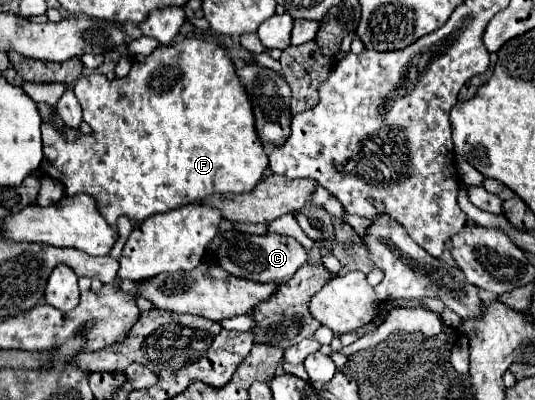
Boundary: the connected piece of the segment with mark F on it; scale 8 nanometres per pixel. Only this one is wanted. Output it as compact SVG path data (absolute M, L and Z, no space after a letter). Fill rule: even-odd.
M184 38L168 46L158 46L148 56L134 56L132 70L126 78L108 80L104 74L88 74L76 82L74 94L84 110L84 120L94 132L84 136L80 130L66 130L66 134L60 134L48 124L52 118L50 108L38 104L44 140L40 170L50 178L60 180L66 188L66 196L78 192L94 196L98 210L110 224L122 214L142 222L152 214L194 204L202 200L202 196L214 192L250 192L268 168L268 156L264 154L264 146L254 128L256 120L248 94L236 74L234 62L214 42ZM166 70L174 70L178 76L168 78Z

